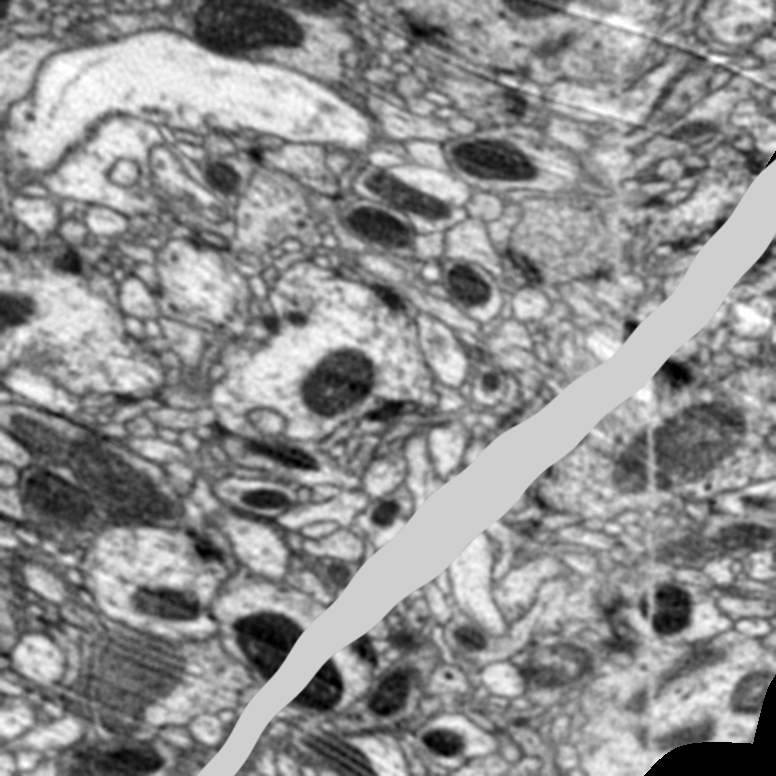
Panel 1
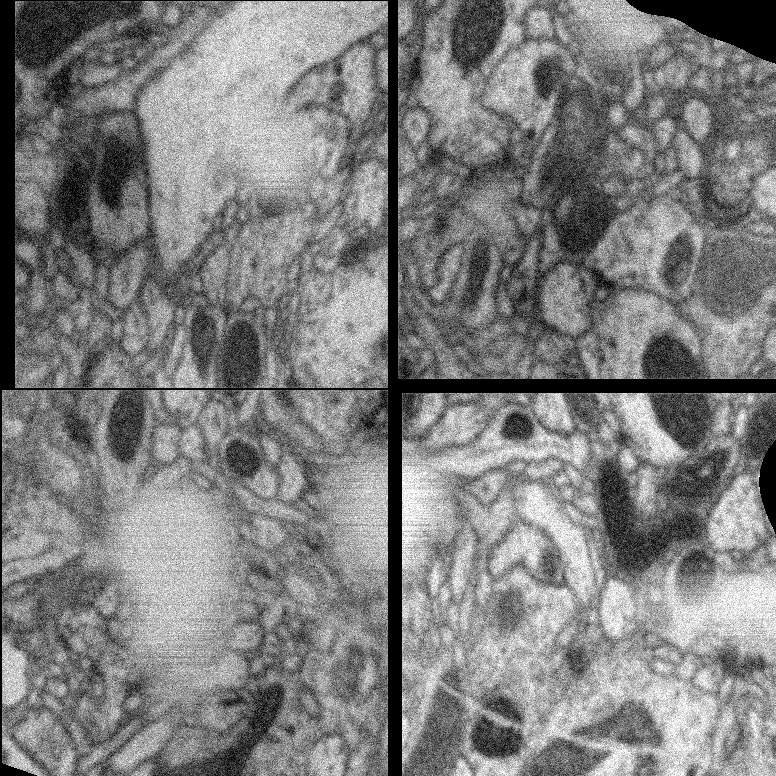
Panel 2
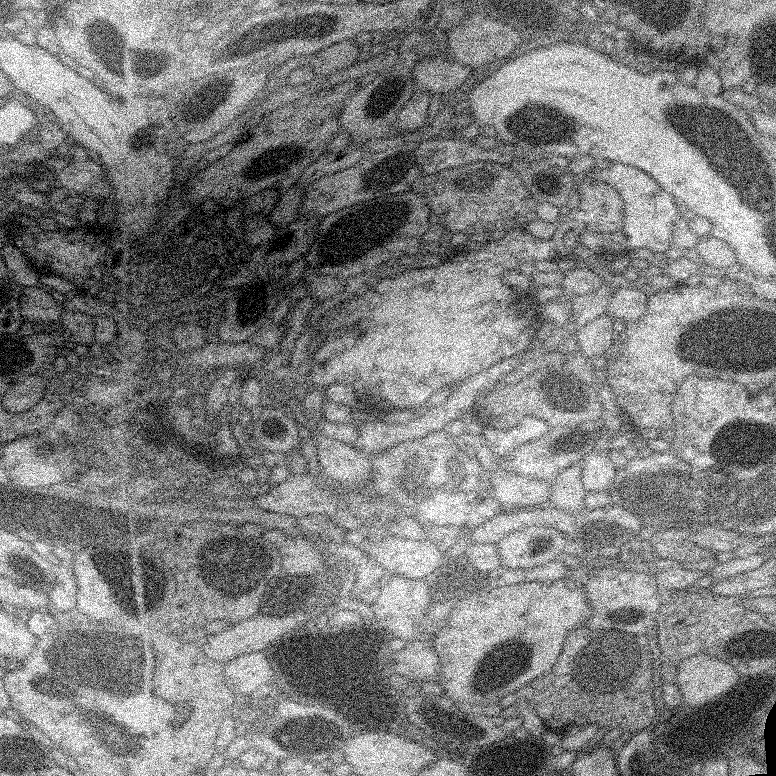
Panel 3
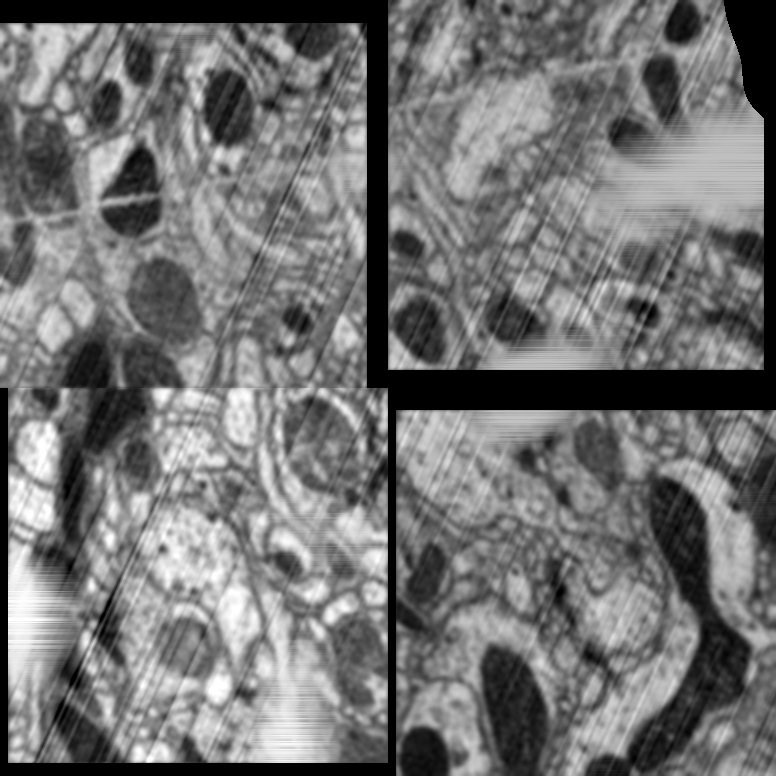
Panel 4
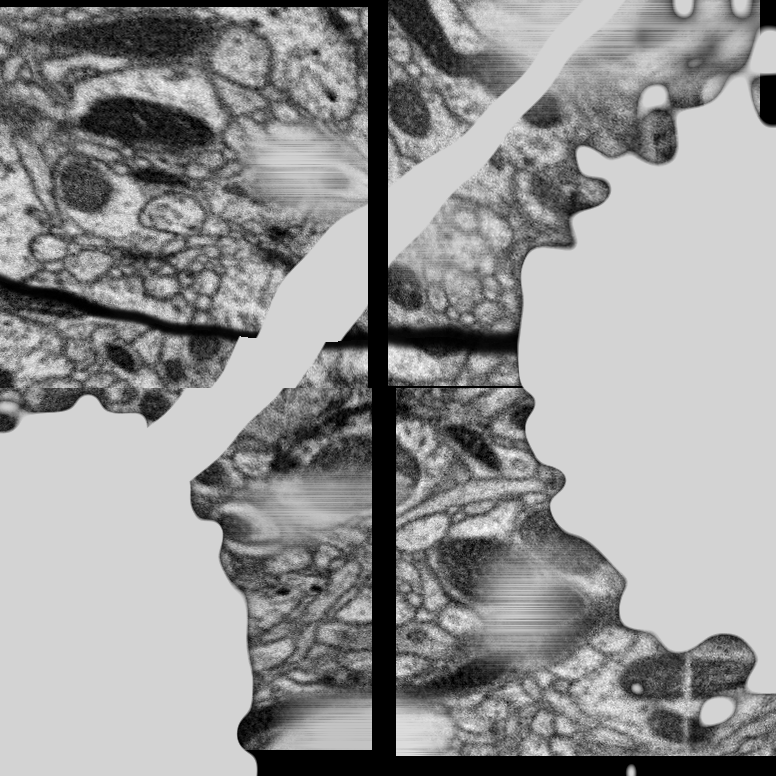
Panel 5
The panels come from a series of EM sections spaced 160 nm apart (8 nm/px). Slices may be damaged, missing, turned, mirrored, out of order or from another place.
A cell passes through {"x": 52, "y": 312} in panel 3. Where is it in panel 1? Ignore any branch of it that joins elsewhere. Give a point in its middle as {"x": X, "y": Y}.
{"x": 756, "y": 318}

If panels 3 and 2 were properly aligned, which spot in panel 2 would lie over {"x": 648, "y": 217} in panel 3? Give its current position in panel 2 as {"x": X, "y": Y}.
{"x": 352, "y": 86}

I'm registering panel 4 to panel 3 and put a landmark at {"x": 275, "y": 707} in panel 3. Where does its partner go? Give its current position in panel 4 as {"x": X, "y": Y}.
{"x": 35, "y": 376}

